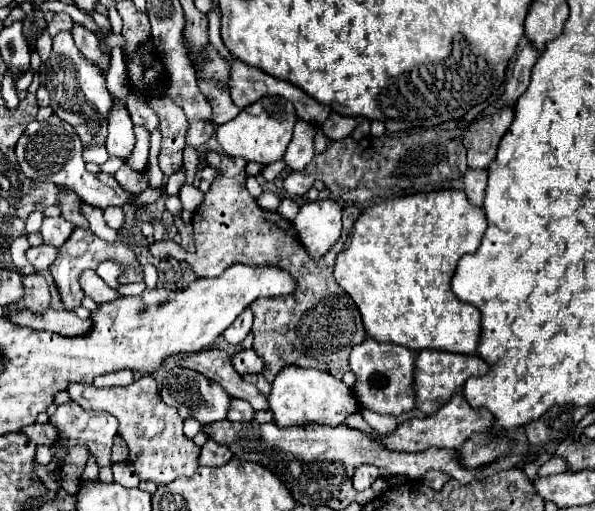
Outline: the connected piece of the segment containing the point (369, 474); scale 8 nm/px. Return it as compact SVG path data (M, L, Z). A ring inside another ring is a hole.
M369 464L365 466L359 466L355 470L355 476L353 476L353 488L355 490L365 490L365 488L371 488L371 484L381 476L379 468L373 468Z

